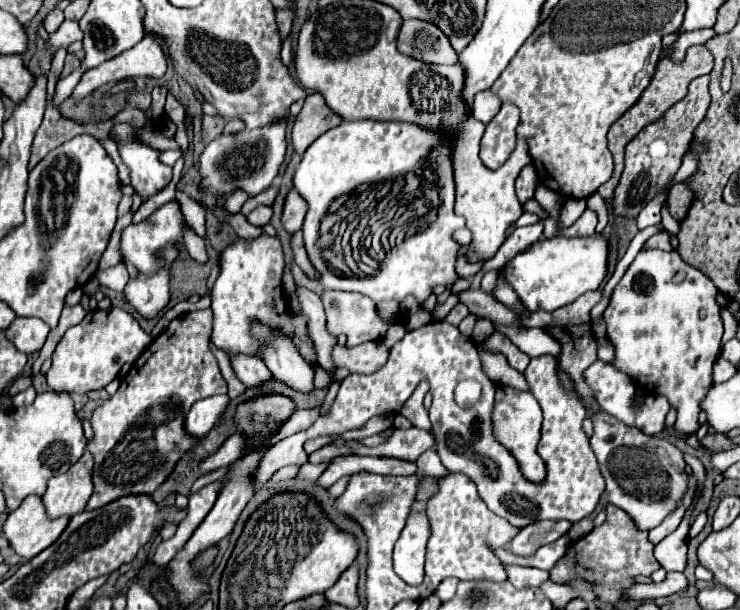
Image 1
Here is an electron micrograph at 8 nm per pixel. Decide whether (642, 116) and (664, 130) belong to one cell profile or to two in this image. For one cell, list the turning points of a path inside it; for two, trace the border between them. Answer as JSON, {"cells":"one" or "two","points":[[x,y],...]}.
{"cells":"two","points":[[631,142],[645,127],[650,126],[651,123],[659,122],[663,115],[666,115],[667,111],[670,111],[671,107],[676,105]]}

